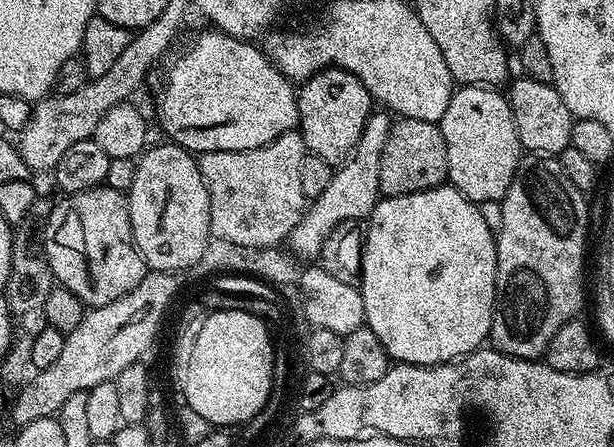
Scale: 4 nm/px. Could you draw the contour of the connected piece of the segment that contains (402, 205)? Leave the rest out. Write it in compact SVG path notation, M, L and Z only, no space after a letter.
M449 183L438 185L435 189L425 189L415 193L405 193L399 197L383 196L370 213L368 224L364 229L364 244L362 247L362 275L360 288L364 303L365 328L372 330L380 343L384 343L386 353L395 362L403 365L444 365L457 361L467 353L483 348L484 342L490 336L492 319L494 318L494 303L498 292L498 242L492 225L486 222L475 202L467 199L460 190Z

